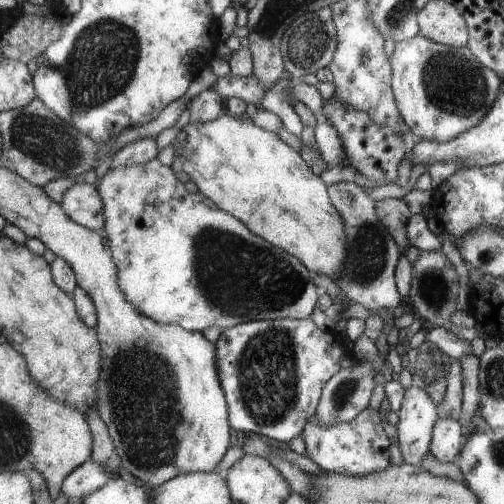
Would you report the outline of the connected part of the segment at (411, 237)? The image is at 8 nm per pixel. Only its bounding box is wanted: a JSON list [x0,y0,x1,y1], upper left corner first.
[406,213,442,252]

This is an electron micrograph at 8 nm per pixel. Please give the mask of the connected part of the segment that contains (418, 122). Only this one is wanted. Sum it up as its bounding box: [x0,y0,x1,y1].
[391,34,500,140]

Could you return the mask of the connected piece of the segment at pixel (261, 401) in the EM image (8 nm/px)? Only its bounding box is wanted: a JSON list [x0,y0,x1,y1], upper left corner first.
[216,318,346,443]

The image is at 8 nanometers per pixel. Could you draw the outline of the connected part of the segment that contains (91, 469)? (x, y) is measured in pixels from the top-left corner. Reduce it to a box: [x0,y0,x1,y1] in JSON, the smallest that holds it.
[60,459,116,498]

